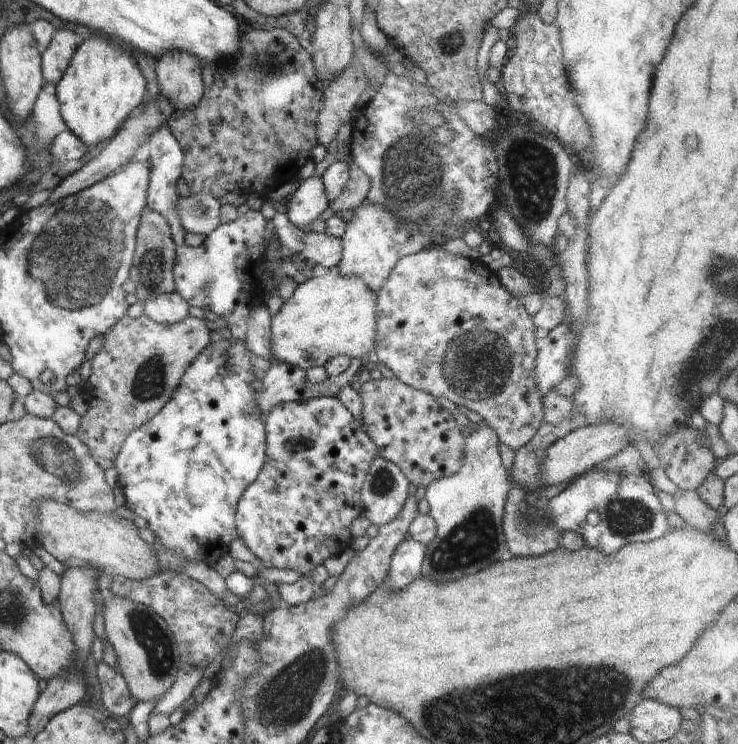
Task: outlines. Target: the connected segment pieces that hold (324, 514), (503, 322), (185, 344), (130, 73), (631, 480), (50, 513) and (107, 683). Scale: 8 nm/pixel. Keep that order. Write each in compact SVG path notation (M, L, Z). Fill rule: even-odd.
M319 396L302 402L284 402L284 404L274 406L269 413L265 414L264 420L266 424L266 462L264 462L264 466L260 474L256 477L256 480L244 490L238 501L236 528L239 537L242 538L248 550L256 558L260 559L264 566L277 569L290 569L297 572L300 576L304 576L304 574L312 573L316 566L324 565L326 560L342 554L344 550L351 546L353 536L350 533L350 527L358 516L363 515L361 488L372 461L378 455L377 446L372 442L369 434L366 434L362 421L356 420L346 410L346 407L340 402L338 397Z
M439 244L422 249L416 254L402 257L392 269L384 286L377 291L378 306L376 307L378 322L376 322L376 344L373 351L379 358L379 364L392 370L395 377L404 384L431 394L433 397L442 396L454 402L462 410L472 410L482 416L484 424L488 425L500 439L501 444L508 446L513 451L522 448L532 440L544 416L543 395L536 388L536 380L533 374L534 363L537 357L536 328L532 316L519 298L514 298L500 282L497 273L491 271L481 260L473 260L468 257L456 256L446 251Z
M144 313L134 319L126 316L106 332L102 348L91 359L90 377L81 390L83 399L88 402L88 409L81 416L81 424L76 430L80 442L87 446L90 456L104 471L115 467L125 438L160 412L172 398L186 368L210 344L210 333L204 319L188 316L176 324L164 324L157 323Z
M94 34L94 38L86 38L76 49L69 68L56 84L60 114L67 128L88 147L96 146L102 140L116 135L126 120L144 104L143 100L147 94L146 78L142 76L139 62L134 60L135 53L122 44L120 47L117 45L119 44L99 34Z
M592 469L576 478L568 487L548 501L554 524L562 532L576 532L588 547L611 556L621 552L623 547L636 543L654 542L670 534L672 527L668 515L652 486L634 475L618 476L614 472ZM588 514L598 514L598 524L588 522Z
M44 500L38 502L38 534L37 543L50 552L58 562L69 568L96 568L108 576L124 576L130 580L144 580L159 573L161 555L159 552L142 540L138 535L138 529L131 519L124 519L112 513L100 511L78 512L69 504Z
M100 660L97 665L96 676L102 690L101 703L112 717L128 718L138 702L132 696L124 677L104 660Z

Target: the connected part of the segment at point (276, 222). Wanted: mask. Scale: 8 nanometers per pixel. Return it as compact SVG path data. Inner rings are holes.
M278 211L272 218L274 230L280 238L281 246L289 255L298 255L308 264L334 270L340 262L342 239L326 233L302 232L290 220L286 212Z

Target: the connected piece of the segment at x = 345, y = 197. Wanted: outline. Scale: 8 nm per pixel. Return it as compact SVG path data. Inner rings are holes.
M349 162L349 182L344 187L342 194L336 200L329 201L329 206L336 212L346 212L346 210L356 210L367 200L370 190L370 178L360 170L354 162Z

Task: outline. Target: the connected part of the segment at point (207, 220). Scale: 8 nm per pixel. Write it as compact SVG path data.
M208 193L180 196L178 200L178 216L185 232L207 237L221 222L219 219L221 206L218 200Z

